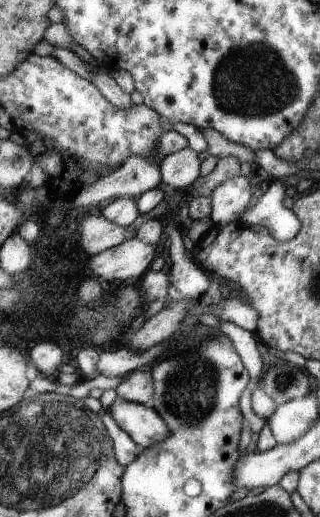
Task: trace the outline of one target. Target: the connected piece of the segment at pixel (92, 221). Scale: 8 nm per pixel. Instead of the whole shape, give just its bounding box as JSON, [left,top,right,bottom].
[81,215,137,256]

